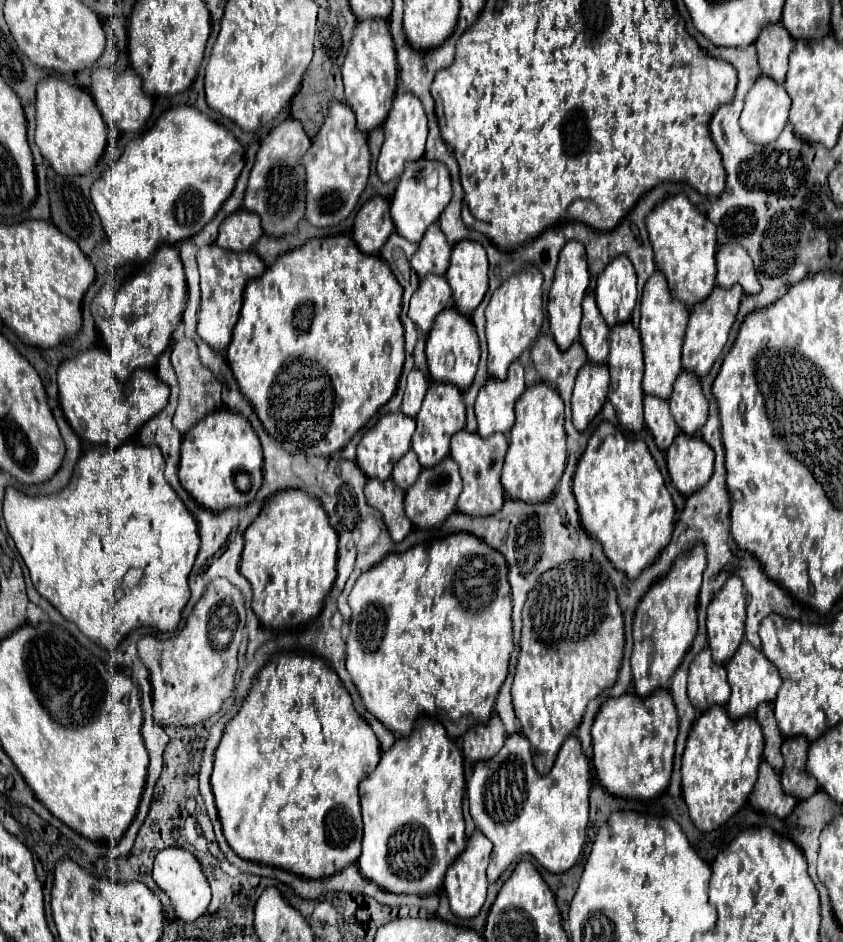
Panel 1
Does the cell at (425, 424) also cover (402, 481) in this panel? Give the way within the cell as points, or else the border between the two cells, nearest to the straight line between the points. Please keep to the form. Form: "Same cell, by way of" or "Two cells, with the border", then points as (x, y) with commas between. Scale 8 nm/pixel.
Two cells, with the border (411, 450), (414, 450), (414, 453), (416, 453), (416, 455), (418, 456), (418, 459), (420, 460), (420, 463), (422, 464), (423, 468)

